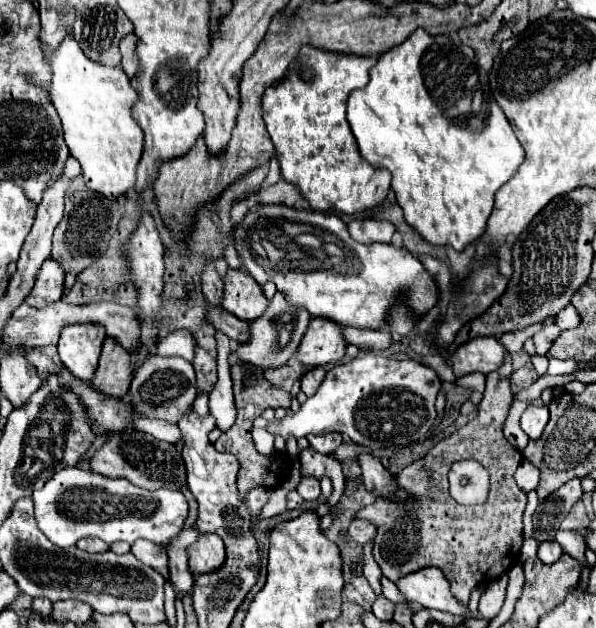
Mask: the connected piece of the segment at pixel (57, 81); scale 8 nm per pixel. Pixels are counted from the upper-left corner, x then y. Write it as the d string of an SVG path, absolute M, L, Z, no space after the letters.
M68 36L62 40L62 44L56 50L44 50L44 60L48 62L48 66L52 70L52 78L46 86L46 90L62 118L66 146L68 146L70 154L80 162L86 186L92 190L98 190L100 194L104 194L110 200L124 196L130 188L134 188L136 164L140 160L142 144L144 144L142 128L136 124L136 120L132 118L132 112L130 112L138 94L132 88L128 76L124 74L124 70L120 66L114 66L114 68L102 66L102 64L86 58L86 54L78 46L76 38L68 38Z

